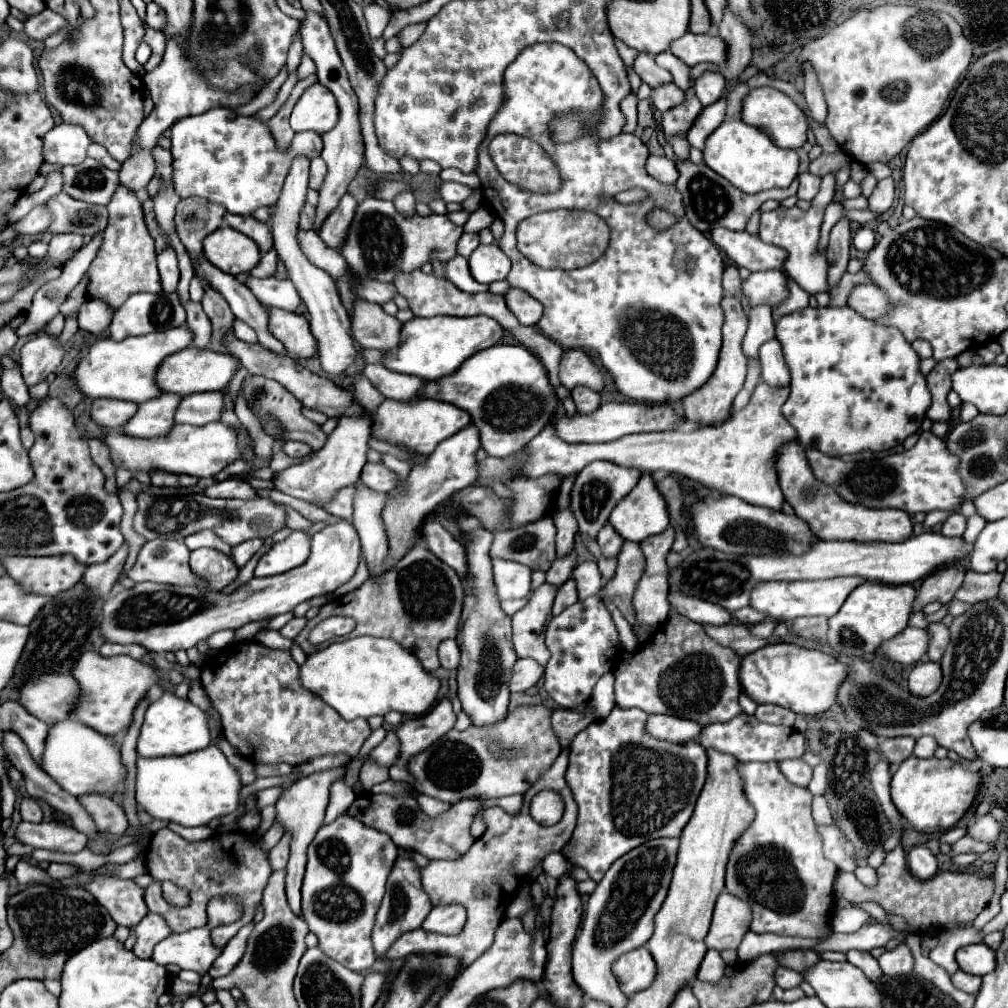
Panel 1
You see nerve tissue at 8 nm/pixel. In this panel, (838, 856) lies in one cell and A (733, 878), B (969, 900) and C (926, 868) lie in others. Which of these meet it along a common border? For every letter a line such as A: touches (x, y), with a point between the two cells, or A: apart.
A: touches (823, 849)
B: touches (845, 870)
C: apart

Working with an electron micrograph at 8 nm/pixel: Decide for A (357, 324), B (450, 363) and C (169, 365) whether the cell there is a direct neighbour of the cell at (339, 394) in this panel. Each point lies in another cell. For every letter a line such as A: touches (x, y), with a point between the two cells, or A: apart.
A: apart
B: apart
C: touches (234, 356)

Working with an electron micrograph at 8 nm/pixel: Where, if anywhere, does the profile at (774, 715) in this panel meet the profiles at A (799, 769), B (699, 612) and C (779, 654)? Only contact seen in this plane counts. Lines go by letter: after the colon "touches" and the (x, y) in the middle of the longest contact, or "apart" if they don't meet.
A: apart
B: apart
C: touches (781, 706)

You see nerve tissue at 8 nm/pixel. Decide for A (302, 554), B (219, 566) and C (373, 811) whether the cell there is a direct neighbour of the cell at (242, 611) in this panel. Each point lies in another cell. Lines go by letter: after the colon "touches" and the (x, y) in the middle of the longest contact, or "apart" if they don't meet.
A: touches (308, 556)
B: touches (213, 589)
C: apart

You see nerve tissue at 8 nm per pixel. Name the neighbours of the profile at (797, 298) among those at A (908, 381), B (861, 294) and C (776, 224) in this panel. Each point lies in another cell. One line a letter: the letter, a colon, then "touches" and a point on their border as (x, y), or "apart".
A: touches (790, 312)
B: apart
C: touches (799, 284)

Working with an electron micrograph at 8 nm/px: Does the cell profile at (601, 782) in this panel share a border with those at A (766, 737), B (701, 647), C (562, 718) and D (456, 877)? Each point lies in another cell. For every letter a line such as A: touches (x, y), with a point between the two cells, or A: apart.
A: touches (702, 745)
B: touches (632, 708)
C: touches (578, 732)
D: touches (573, 798)

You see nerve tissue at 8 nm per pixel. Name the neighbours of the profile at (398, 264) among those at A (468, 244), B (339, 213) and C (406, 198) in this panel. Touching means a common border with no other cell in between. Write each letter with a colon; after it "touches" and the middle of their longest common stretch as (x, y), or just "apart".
A: touches (458, 242)
B: touches (349, 225)
C: touches (400, 212)

